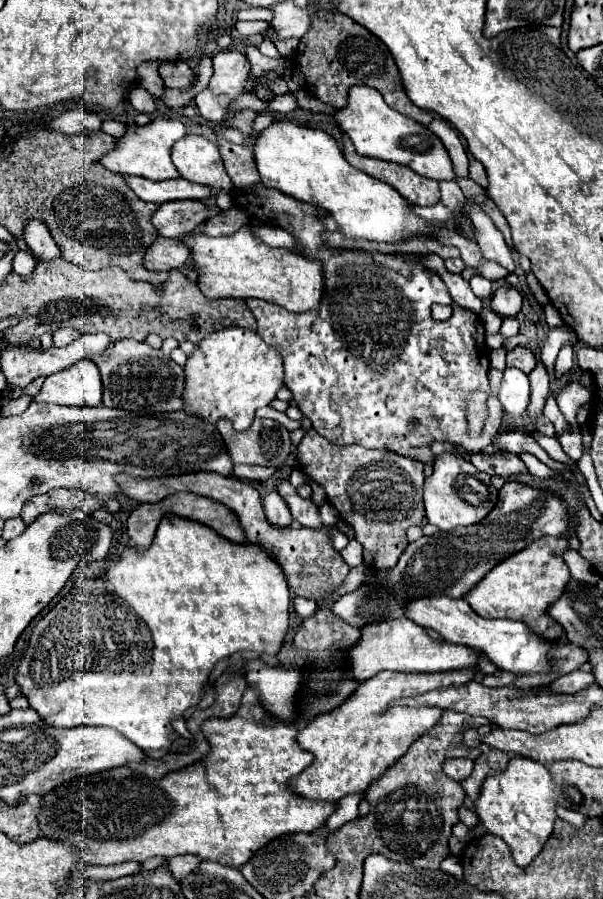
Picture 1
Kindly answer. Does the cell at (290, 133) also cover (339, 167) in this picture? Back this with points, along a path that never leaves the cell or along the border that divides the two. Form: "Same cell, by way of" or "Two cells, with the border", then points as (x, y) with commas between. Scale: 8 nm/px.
Same cell, by way of (318, 160)

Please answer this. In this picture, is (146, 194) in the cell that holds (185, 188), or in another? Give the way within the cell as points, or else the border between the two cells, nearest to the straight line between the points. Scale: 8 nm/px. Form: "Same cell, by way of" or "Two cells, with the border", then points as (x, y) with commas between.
Same cell, by way of (166, 194)

